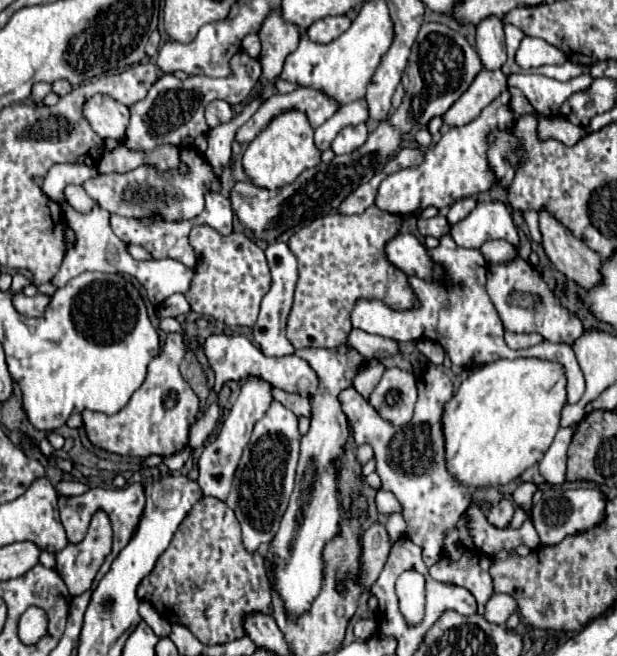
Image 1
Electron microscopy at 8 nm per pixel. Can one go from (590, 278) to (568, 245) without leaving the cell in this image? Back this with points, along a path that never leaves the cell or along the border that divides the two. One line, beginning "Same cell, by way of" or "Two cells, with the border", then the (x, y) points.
Same cell, by way of (572, 264)

